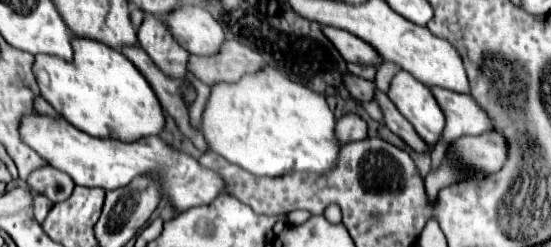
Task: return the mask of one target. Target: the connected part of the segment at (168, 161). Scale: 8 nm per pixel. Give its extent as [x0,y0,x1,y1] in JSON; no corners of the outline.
[20,114,224,212]

